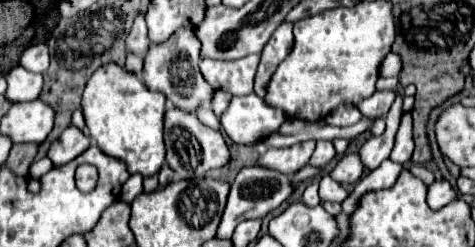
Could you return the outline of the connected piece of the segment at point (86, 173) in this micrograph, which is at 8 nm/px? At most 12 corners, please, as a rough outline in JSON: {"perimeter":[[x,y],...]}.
{"perimeter":[[83,164],[77,168],[77,188],[91,192],[97,182],[97,168]]}

